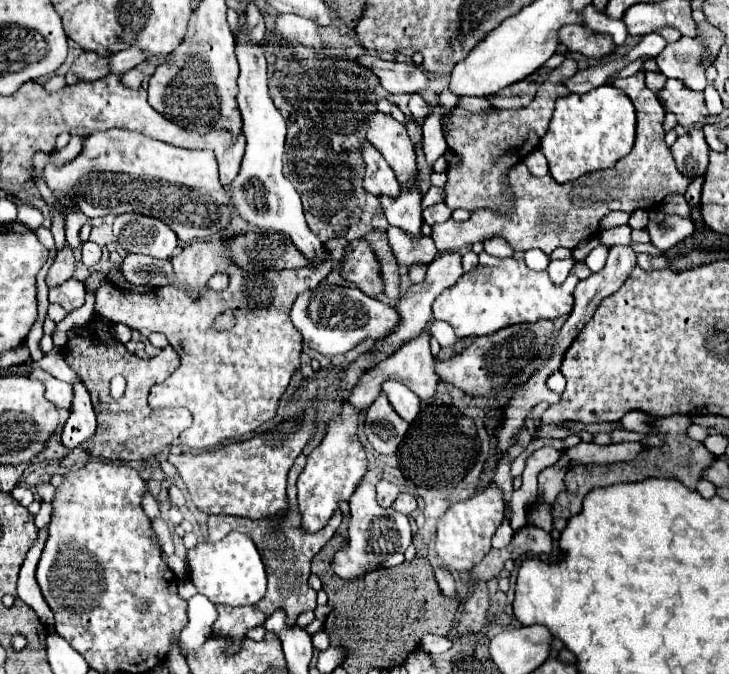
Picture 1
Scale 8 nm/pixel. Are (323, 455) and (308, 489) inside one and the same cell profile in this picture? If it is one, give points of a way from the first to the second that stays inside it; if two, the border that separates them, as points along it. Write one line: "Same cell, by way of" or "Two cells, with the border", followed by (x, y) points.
Same cell, by way of (319, 472)

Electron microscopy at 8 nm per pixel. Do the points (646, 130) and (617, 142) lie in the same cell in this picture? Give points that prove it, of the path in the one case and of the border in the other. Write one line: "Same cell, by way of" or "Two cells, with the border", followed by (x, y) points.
Two cells, with the border (577, 179), (581, 175), (613, 167), (619, 159), (625, 158), (625, 155), (632, 151), (636, 133), (635, 108), (629, 96), (624, 91), (613, 86)

